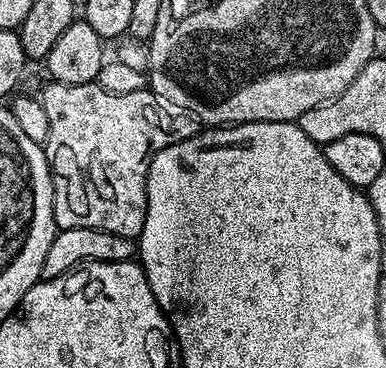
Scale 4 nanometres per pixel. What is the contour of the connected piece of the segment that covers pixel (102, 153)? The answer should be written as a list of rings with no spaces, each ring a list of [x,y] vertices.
[[[50,80],[39,99],[47,111],[47,139],[43,143],[45,157],[53,174],[53,218],[58,230],[87,227],[111,231],[111,235],[140,238],[147,219],[147,175],[151,159],[163,147],[186,141],[199,131],[192,113],[174,111],[148,88],[130,93],[112,93],[101,83],[68,85]]]

